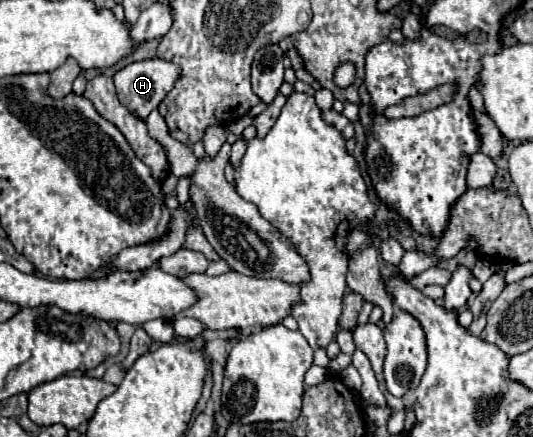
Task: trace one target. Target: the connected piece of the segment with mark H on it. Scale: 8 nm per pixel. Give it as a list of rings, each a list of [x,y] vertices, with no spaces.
[[[148,59],[148,61],[130,63],[124,69],[120,69],[114,75],[114,83],[118,89],[120,103],[126,105],[140,119],[146,119],[150,115],[150,111],[154,111],[164,101],[166,93],[170,93],[170,89],[178,83],[178,77],[180,77],[178,65],[174,65],[170,61],[162,61],[162,59]]]

